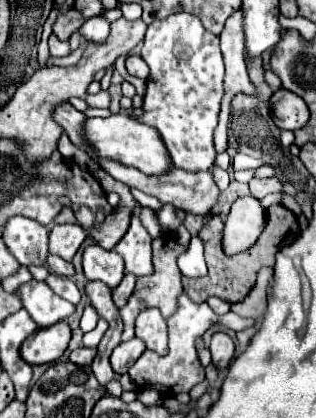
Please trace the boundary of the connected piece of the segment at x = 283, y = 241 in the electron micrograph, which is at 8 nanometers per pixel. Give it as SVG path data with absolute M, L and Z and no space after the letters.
M273 204L267 208L267 226L263 230L263 234L259 236L259 240L255 242L255 246L251 250L247 250L247 254L239 254L235 258L227 258L223 254L223 248L221 248L221 236L223 236L223 222L219 216L213 216L209 220L207 226L201 228L199 232L199 238L203 240L205 244L205 260L207 260L207 268L209 268L209 274L205 278L185 278L183 276L183 286L189 294L189 298L193 302L205 302L207 298L211 296L217 296L217 298L223 298L231 304L235 302L241 302L249 290L255 286L255 276L257 272L263 268L263 266L275 266L275 254L289 246L297 236L299 236L299 224L297 224L297 218L291 210L283 208L281 204Z

